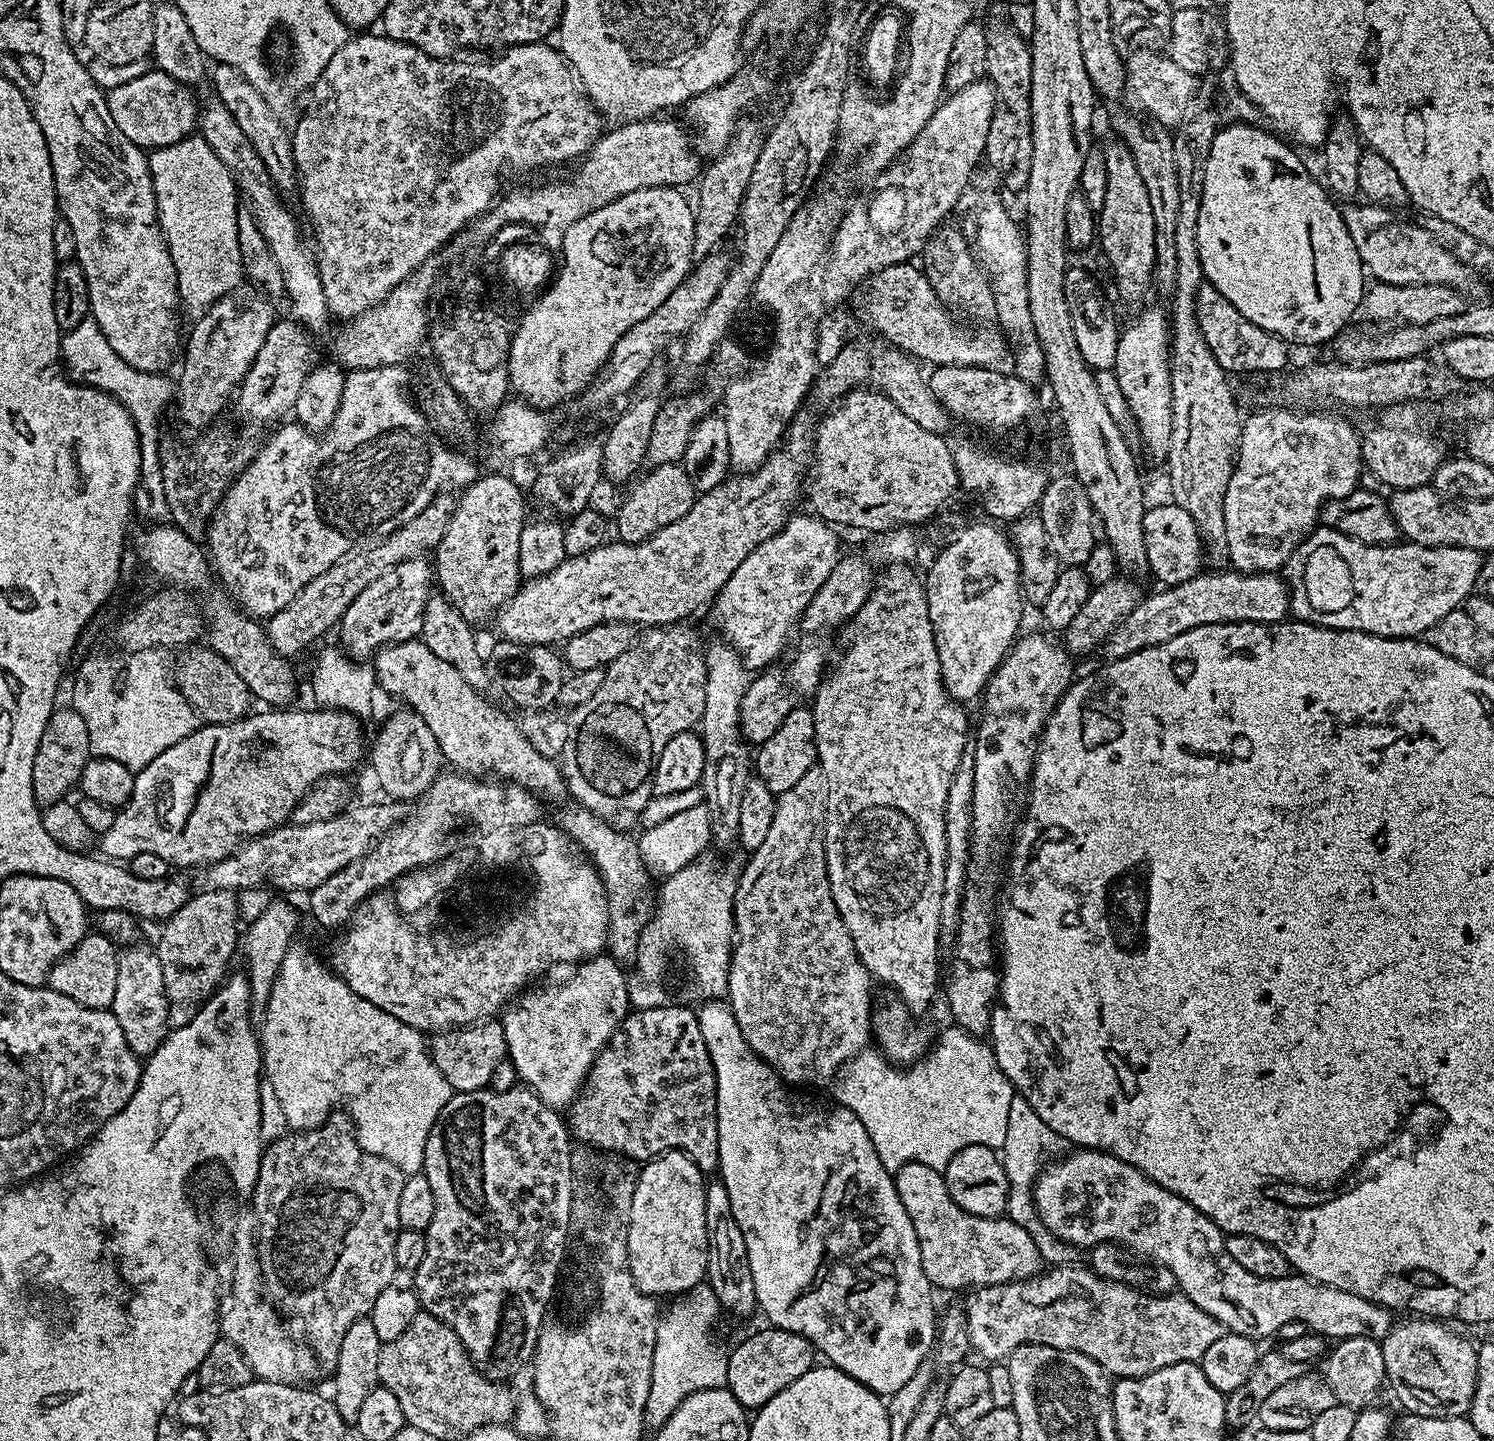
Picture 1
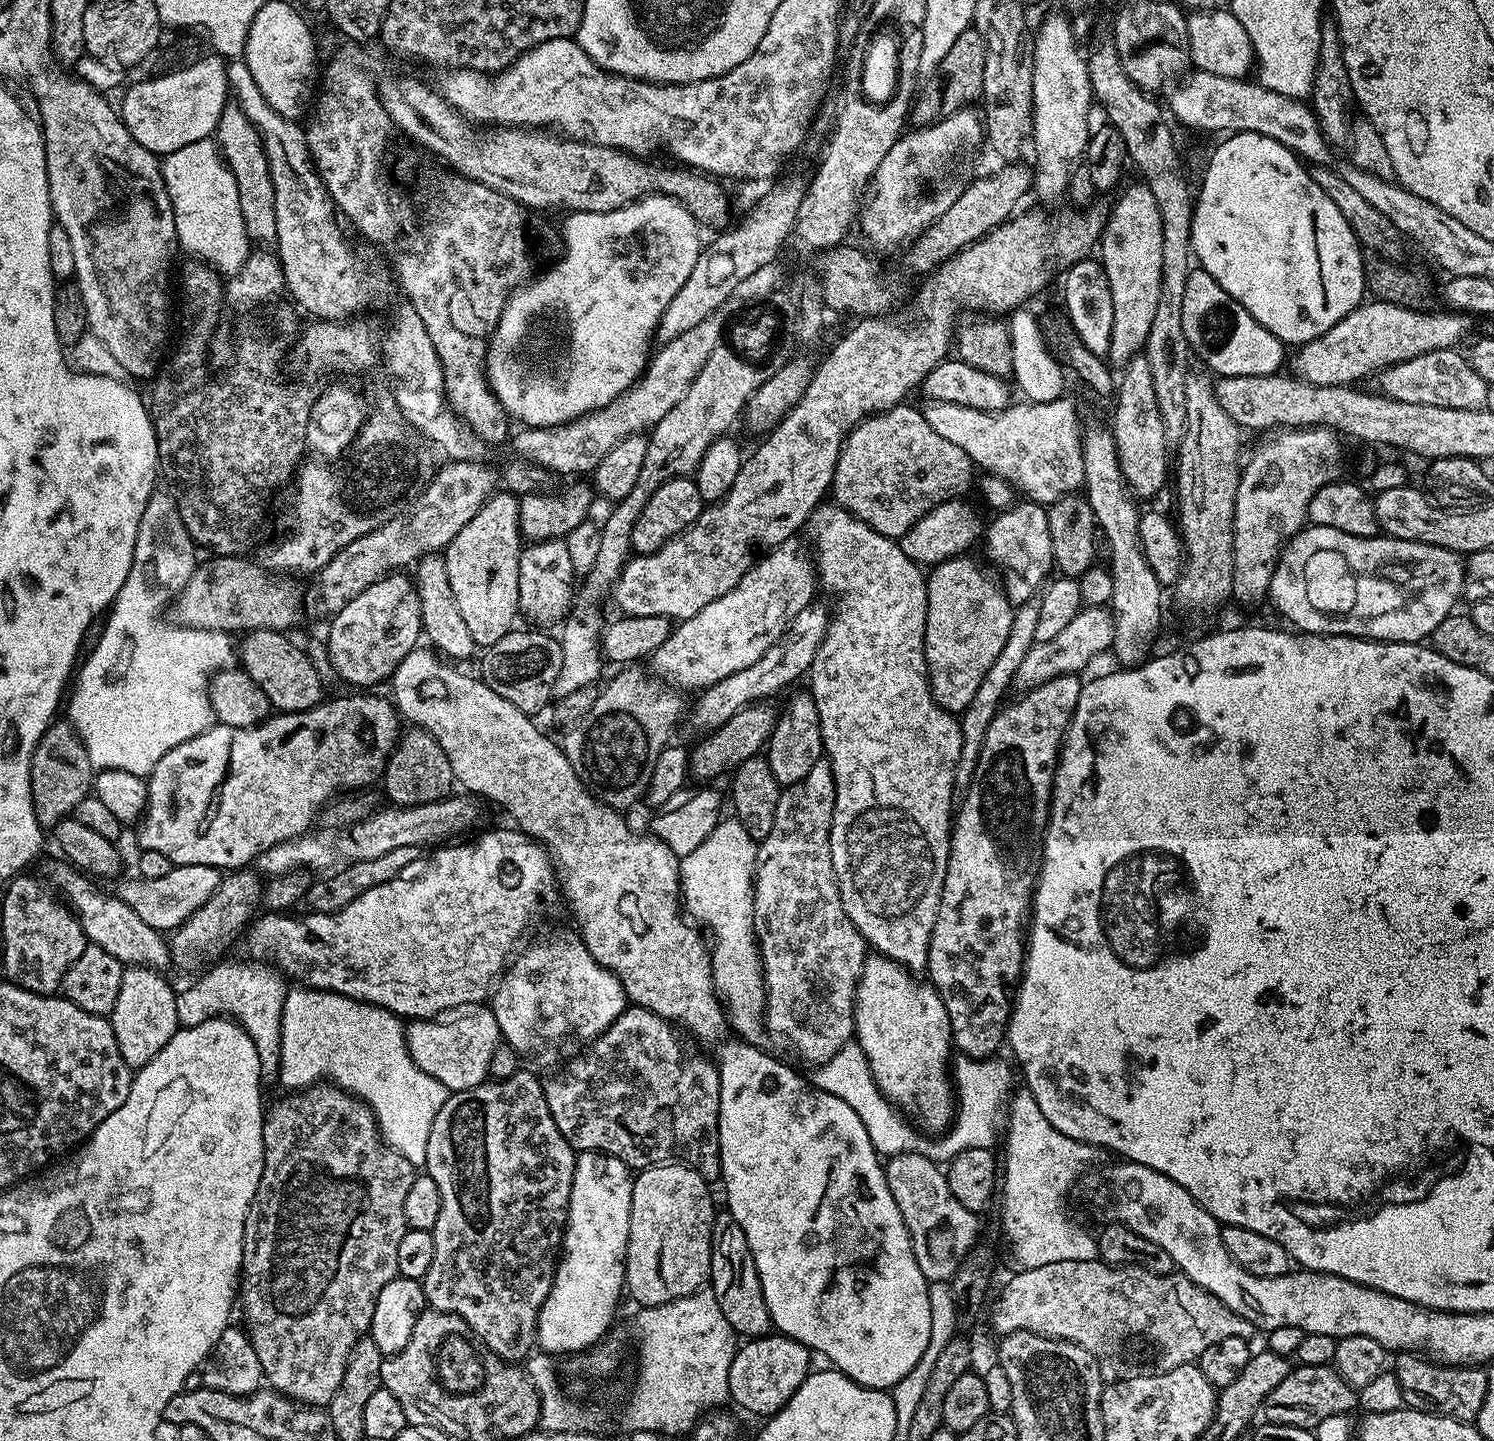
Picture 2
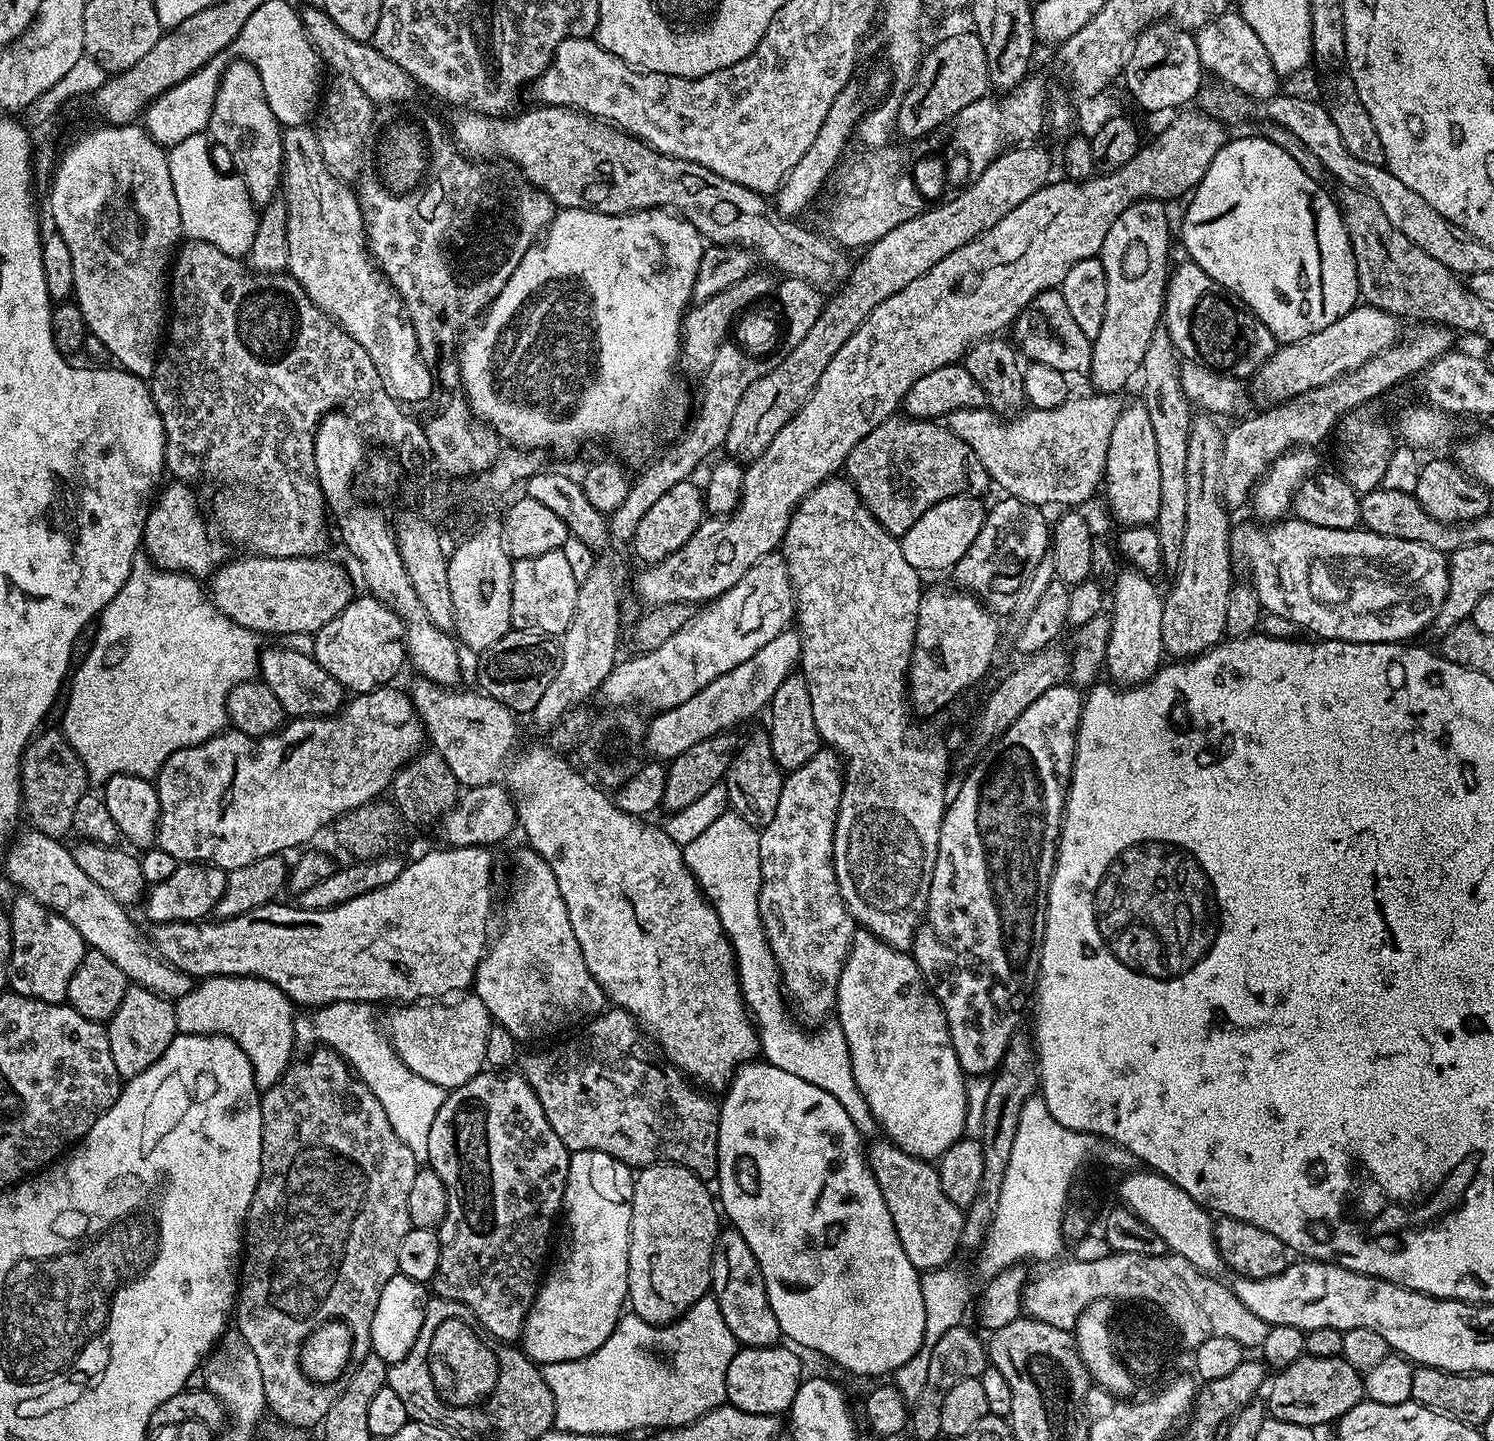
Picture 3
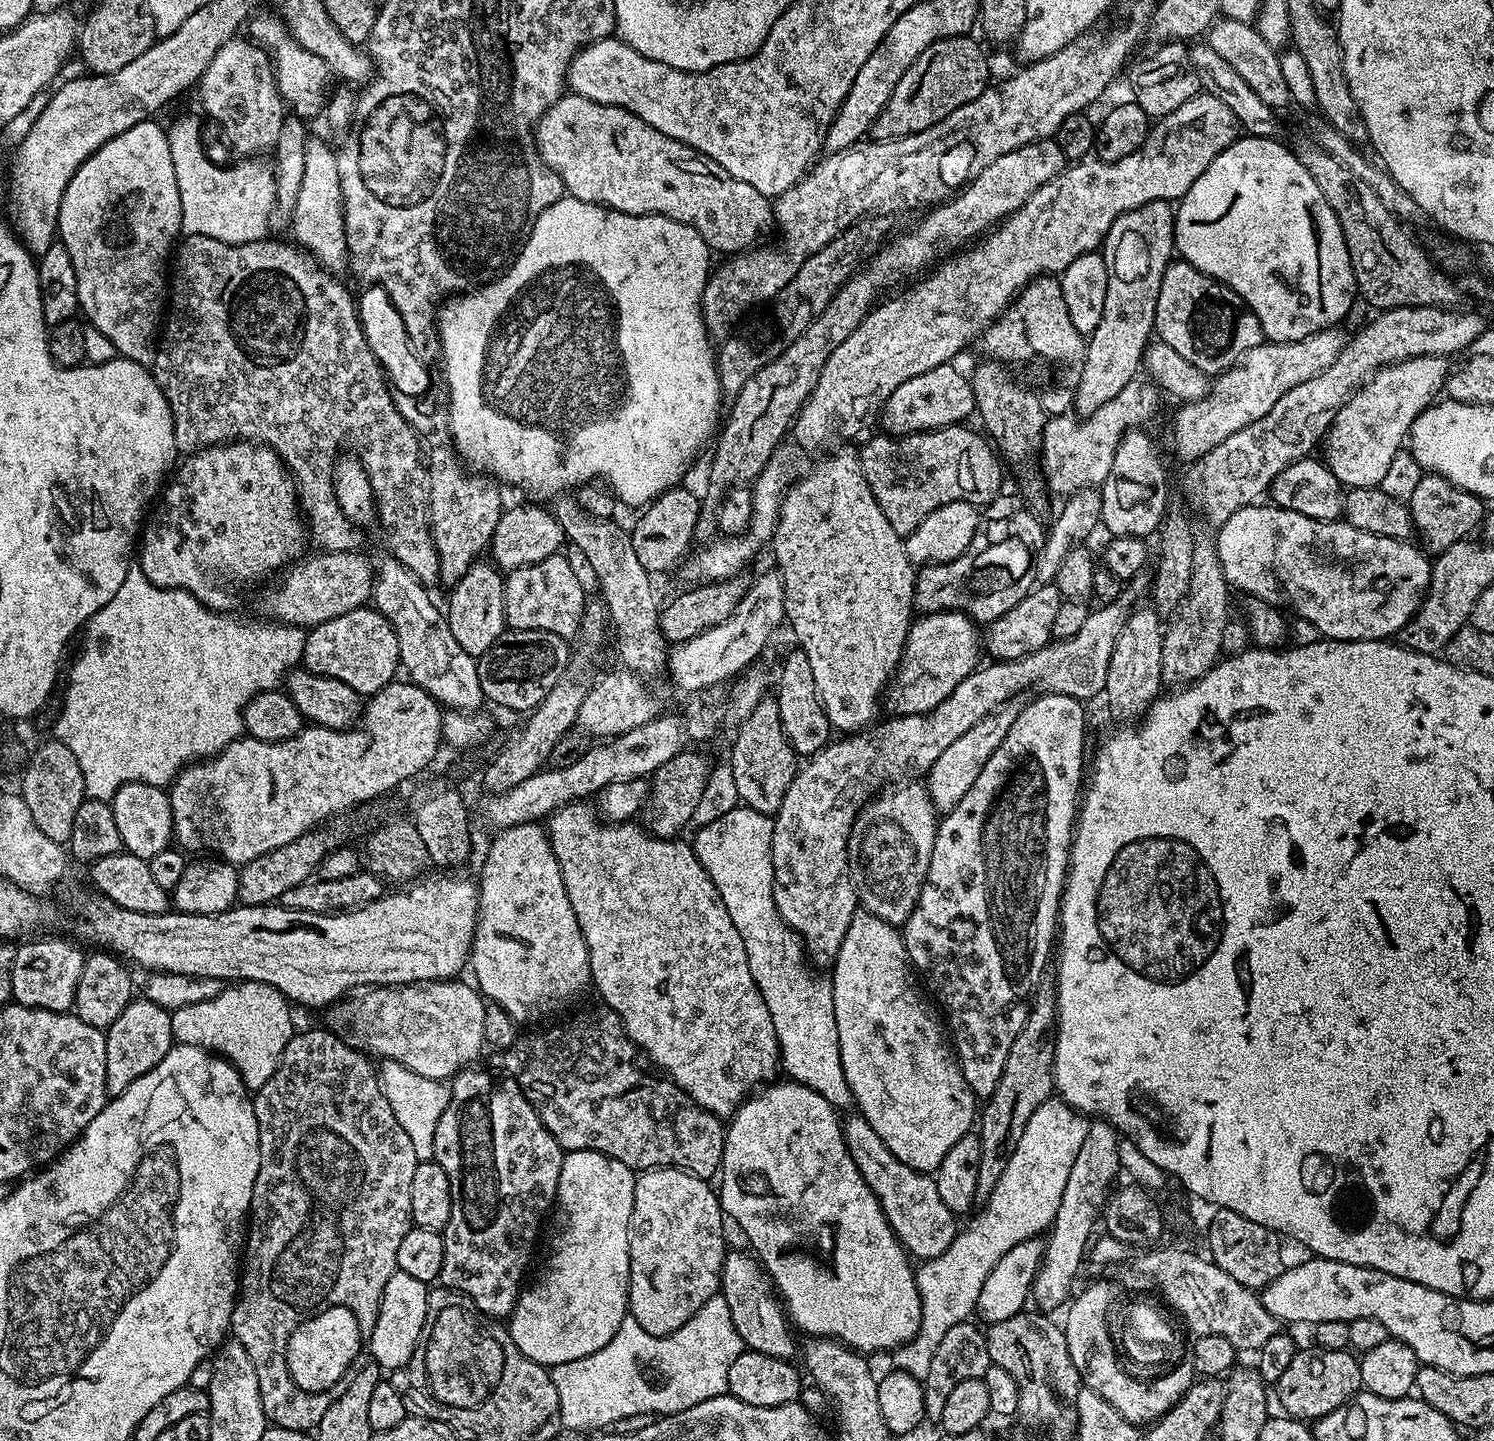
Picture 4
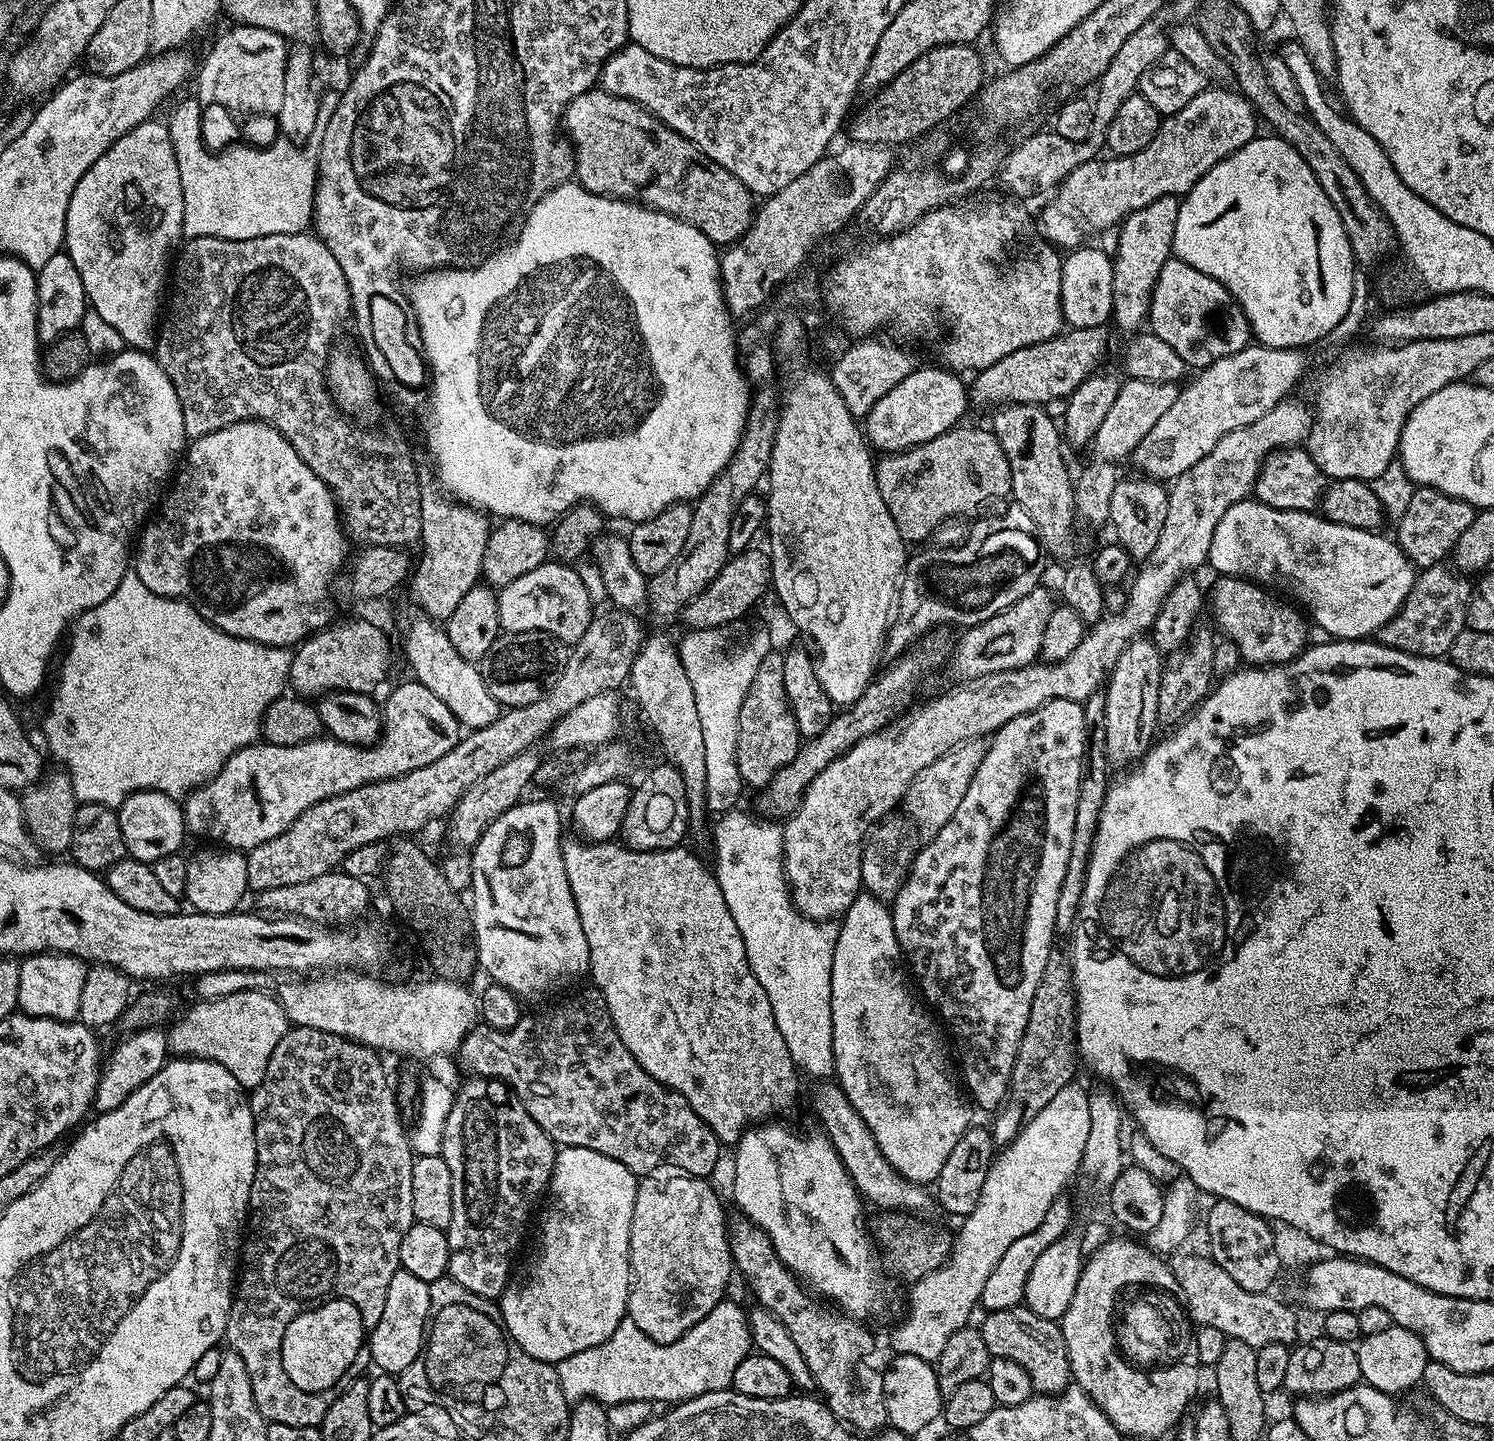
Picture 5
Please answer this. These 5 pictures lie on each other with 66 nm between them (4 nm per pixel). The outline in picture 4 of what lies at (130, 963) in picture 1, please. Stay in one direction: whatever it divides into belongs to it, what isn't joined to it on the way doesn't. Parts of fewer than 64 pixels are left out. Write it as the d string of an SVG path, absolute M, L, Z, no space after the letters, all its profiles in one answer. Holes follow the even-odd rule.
M145 998L133 999L106 1029L106 1086L109 1097L122 1094L130 1082L138 1082L142 1074L154 1070L173 1046L170 1012Z

